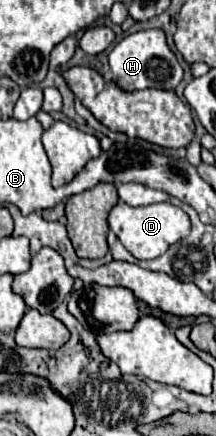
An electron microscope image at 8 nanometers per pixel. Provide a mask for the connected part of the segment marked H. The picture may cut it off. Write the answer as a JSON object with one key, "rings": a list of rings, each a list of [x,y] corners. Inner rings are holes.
{"rings":[[[140,30],[136,34],[122,38],[108,54],[108,64],[112,70],[112,80],[122,90],[144,90],[144,88],[174,90],[182,80],[182,66],[168,48],[162,30]]]}

